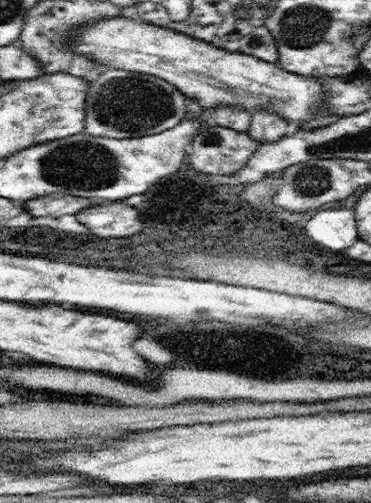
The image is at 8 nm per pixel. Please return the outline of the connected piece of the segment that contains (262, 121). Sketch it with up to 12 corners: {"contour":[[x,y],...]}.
{"contour":[[258,108],[249,125],[259,145],[285,136],[289,121]]}

